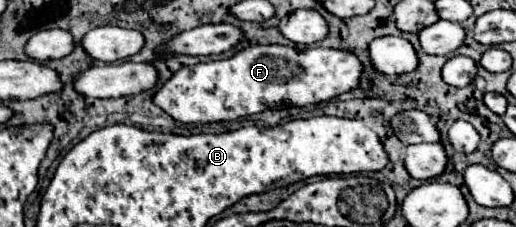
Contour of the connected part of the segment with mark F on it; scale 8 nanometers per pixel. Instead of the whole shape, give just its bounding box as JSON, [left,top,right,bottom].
[151,46,363,124]

